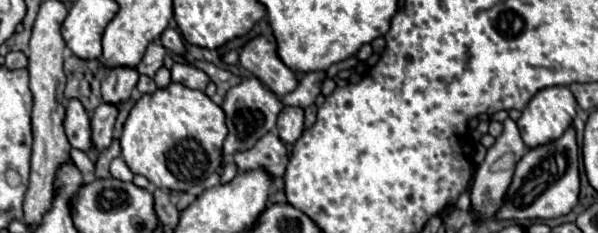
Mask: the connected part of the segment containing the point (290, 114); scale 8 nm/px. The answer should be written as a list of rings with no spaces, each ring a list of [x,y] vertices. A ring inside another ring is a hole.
[[[284,107],[278,115],[278,137],[282,143],[292,145],[302,135],[304,127],[304,111],[300,107]]]

